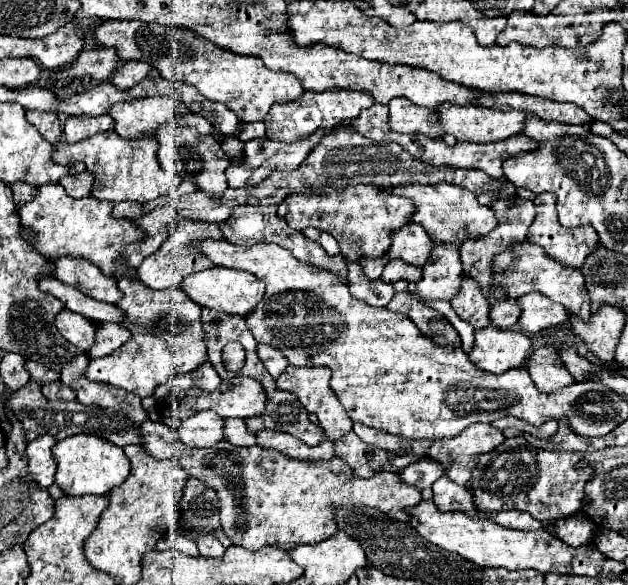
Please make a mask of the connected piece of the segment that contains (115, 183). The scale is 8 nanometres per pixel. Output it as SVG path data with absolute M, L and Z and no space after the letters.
M102 132L78 144L58 144L54 156L68 156L70 150L88 152L86 166L90 166L90 172L96 176L90 196L94 196L96 200L106 200L106 202L130 200L130 202L146 204L170 190L166 172L160 168L156 160L158 142L154 134L126 140L126 138L120 138L116 132Z

